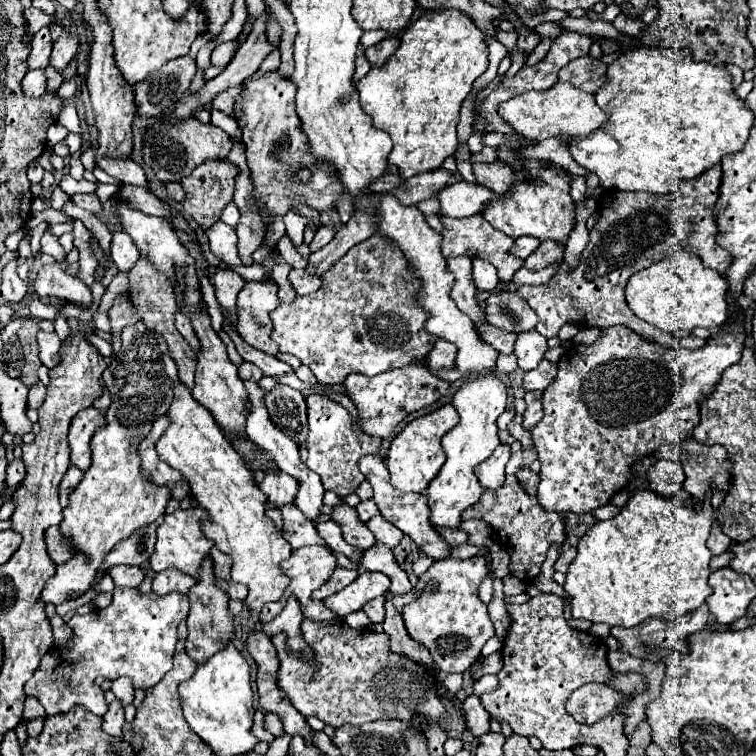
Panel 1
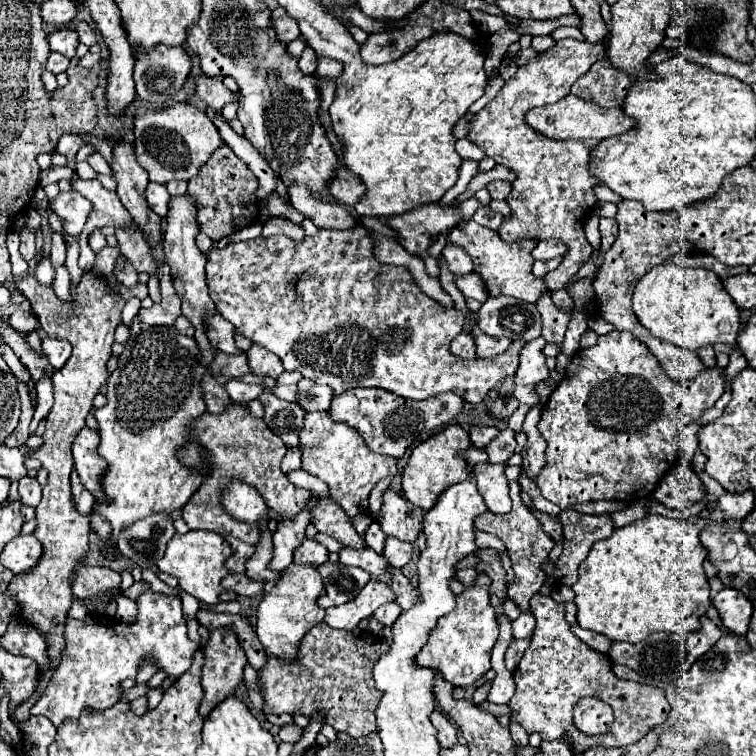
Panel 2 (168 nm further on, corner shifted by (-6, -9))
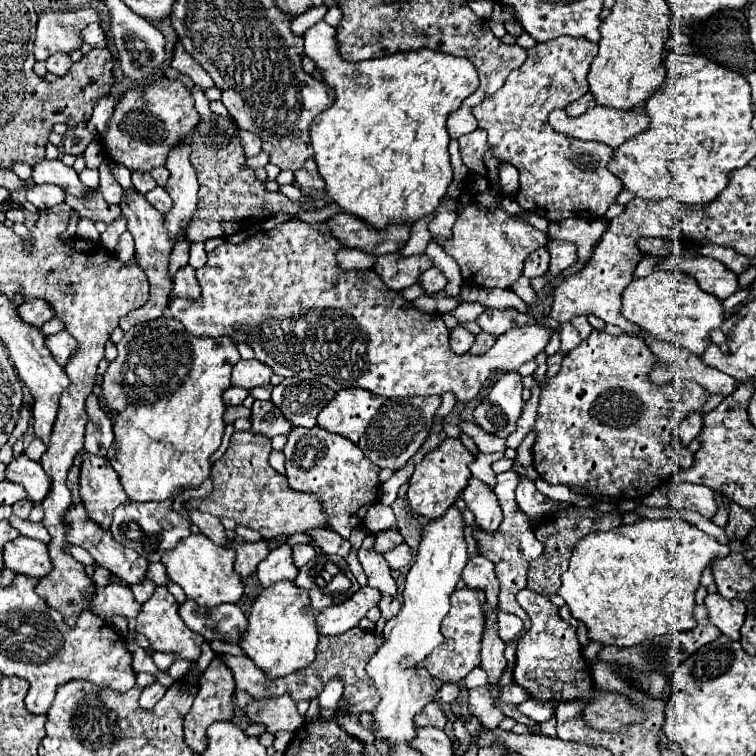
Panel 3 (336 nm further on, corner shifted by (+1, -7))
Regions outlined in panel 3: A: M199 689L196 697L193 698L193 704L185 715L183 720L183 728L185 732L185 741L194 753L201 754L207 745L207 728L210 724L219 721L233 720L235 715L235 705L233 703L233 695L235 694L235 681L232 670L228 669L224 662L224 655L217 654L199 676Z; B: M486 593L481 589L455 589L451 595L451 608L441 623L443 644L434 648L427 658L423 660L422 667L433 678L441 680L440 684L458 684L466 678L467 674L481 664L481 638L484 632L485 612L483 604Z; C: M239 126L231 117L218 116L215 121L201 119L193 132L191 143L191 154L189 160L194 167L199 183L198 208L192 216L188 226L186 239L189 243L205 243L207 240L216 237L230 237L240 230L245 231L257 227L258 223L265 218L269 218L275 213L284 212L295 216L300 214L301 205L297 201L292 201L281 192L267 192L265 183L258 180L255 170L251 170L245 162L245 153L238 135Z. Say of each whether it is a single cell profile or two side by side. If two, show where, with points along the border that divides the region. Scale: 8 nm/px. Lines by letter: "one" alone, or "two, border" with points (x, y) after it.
A: one
B: one
C: one

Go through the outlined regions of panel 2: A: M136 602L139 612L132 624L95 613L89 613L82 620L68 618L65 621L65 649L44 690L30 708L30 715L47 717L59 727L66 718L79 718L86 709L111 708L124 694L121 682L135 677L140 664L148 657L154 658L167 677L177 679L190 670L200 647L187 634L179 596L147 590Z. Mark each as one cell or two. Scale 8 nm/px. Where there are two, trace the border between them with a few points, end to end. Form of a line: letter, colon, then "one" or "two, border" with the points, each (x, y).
A: one

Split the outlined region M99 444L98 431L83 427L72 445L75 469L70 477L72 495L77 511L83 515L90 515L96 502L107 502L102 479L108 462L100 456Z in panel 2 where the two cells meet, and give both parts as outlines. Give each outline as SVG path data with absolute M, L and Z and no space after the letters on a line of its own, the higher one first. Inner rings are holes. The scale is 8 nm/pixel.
M83 427L73 441L72 457L74 469L85 489L93 494L96 502L107 502L102 490L102 479L108 470L108 462L100 456L99 444L98 431Z
M73 470L73 474L71 474L70 480L72 495L77 511L83 515L90 515L96 504L93 494L85 489L85 486L83 486L81 480L79 479L77 471Z

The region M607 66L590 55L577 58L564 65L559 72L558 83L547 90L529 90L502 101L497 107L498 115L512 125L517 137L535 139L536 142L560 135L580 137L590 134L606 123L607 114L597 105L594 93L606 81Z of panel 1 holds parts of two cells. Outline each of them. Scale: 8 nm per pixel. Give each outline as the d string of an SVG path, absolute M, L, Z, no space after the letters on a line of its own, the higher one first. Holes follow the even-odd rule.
M590 55L577 58L564 65L559 72L559 80L568 82L581 91L594 94L606 81L607 66L600 59Z
M568 82L554 83L547 90L529 90L502 101L497 107L498 115L512 125L517 137L535 139L536 142L560 135L580 137L590 134L606 123L607 114L597 105L594 94L581 91Z

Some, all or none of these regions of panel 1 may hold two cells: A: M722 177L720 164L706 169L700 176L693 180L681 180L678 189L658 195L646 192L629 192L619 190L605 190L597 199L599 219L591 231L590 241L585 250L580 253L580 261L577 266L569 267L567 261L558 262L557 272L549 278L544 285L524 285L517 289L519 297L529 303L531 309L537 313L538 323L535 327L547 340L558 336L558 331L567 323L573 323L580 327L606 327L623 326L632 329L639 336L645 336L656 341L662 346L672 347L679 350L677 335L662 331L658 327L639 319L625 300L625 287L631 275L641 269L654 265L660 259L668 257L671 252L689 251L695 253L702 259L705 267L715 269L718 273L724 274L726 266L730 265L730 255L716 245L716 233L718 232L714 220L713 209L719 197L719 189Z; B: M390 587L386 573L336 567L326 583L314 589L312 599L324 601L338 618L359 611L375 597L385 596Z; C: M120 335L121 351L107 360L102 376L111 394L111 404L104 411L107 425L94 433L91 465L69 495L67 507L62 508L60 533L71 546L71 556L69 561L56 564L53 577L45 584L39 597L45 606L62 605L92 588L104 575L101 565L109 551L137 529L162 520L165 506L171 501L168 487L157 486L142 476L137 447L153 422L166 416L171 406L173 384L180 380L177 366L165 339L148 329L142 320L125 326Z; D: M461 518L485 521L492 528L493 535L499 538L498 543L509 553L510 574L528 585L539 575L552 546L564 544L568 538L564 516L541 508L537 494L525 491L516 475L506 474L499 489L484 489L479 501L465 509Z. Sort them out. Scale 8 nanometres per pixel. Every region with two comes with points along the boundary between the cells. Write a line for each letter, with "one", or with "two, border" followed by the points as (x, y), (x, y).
A: one
B: two, border (358, 571), (358, 574), (348, 584), (323, 600)
C: one
D: one

